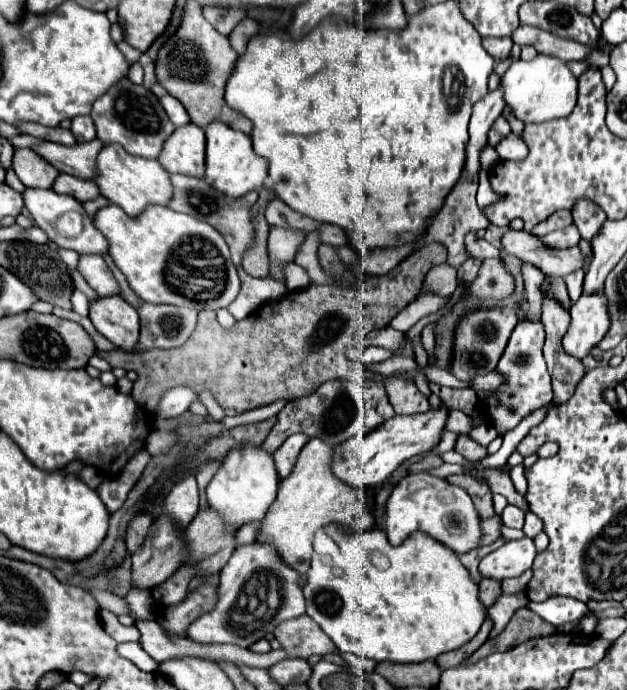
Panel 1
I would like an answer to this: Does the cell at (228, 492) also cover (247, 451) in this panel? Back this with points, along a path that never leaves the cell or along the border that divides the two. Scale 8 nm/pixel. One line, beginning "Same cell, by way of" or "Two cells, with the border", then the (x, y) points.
Same cell, by way of (236, 491)

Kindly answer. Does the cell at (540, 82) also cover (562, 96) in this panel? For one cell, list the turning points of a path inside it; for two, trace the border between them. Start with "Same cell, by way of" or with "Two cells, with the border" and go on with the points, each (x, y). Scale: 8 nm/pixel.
Same cell, by way of (551, 86)

